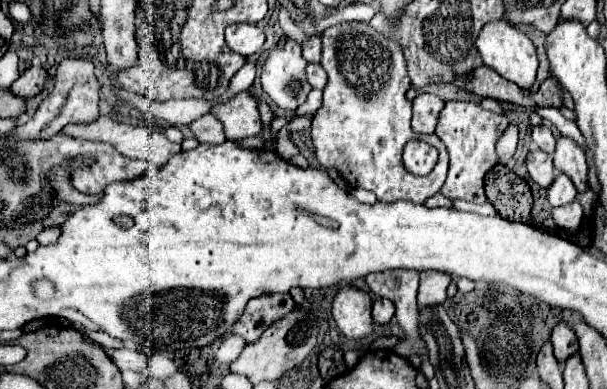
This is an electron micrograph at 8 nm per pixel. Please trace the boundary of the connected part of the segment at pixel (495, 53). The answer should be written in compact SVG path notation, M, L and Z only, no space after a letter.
M505 18L495 20L495 22L487 22L475 44L477 44L477 50L479 50L485 66L493 68L503 78L515 82L519 88L531 88L539 62L537 62L535 46L527 38L527 34L523 30L519 30L519 26L513 26Z

